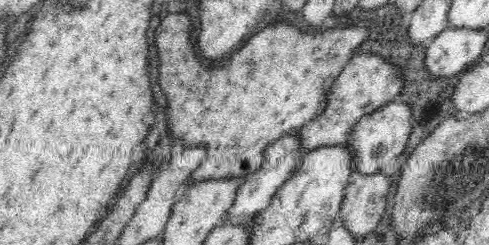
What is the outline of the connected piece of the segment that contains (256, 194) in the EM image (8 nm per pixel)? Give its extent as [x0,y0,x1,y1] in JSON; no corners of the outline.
[221,132,301,226]

